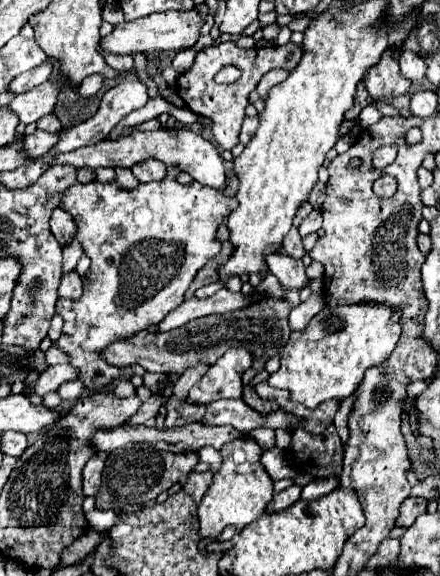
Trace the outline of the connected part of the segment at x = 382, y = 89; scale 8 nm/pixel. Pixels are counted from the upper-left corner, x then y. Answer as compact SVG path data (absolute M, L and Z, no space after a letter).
M390 48L386 54L382 54L378 64L366 70L364 84L374 100L388 100L392 96L402 96L408 92L410 80L402 78L398 56L400 56L400 50Z

